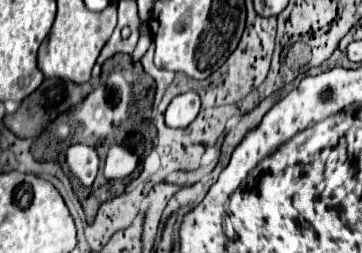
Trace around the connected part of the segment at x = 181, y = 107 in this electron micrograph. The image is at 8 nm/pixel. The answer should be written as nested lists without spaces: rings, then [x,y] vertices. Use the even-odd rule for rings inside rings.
[[[195,92],[179,94],[171,100],[171,104],[165,110],[165,124],[171,128],[185,128],[197,118],[199,108],[201,108],[201,102]]]

